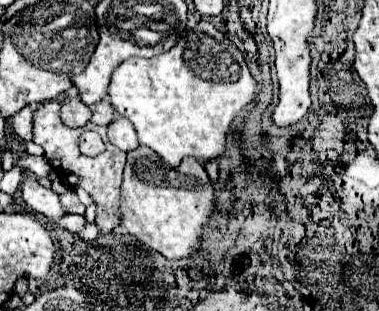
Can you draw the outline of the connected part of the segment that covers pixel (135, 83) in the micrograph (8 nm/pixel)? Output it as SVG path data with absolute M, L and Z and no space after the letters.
M197 22L179 38L169 54L161 54L149 60L129 58L127 62L123 62L111 78L109 102L121 116L133 122L141 146L155 150L169 166L179 166L187 156L205 164L225 154L227 132L231 130L231 124L241 114L241 110L253 102L255 88L257 82L251 76L237 46L211 22Z

